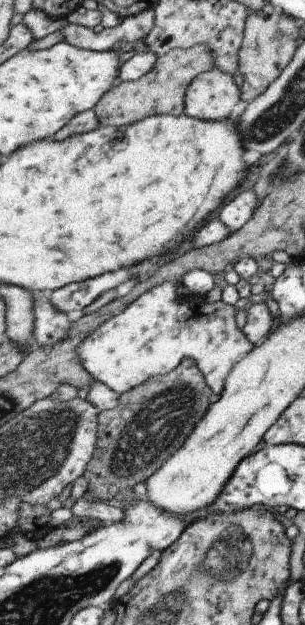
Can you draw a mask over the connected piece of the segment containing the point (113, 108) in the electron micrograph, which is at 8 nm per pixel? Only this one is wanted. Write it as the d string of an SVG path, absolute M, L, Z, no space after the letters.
M195 45L188 49L171 49L156 57L153 68L142 77L132 81L121 81L112 86L92 108L98 127L118 127L128 125L151 115L180 115L184 107L187 85L199 73L212 68L209 49Z

